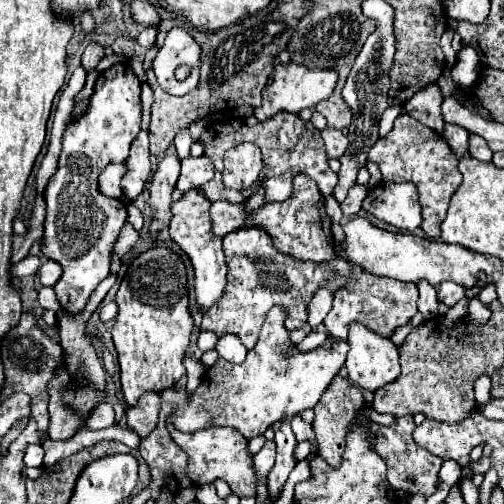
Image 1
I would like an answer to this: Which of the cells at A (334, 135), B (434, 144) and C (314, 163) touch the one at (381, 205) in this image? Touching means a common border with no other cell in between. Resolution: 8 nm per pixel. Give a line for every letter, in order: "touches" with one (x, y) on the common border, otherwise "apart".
A: apart
B: touches (416, 191)
C: apart

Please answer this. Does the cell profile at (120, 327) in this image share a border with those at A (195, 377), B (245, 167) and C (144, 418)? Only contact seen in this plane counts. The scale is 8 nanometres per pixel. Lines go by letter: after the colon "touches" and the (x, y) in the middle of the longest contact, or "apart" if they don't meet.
A: touches (184, 365)
B: apart
C: touches (142, 394)

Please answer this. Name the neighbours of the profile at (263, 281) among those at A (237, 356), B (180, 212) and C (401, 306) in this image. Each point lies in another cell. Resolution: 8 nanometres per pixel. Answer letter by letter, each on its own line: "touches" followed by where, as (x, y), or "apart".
A: touches (238, 337)
B: touches (225, 276)
C: touches (346, 283)

